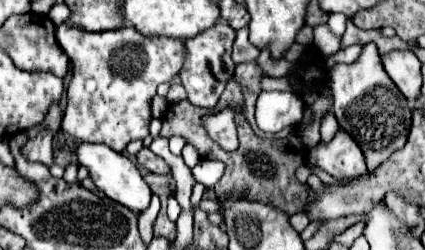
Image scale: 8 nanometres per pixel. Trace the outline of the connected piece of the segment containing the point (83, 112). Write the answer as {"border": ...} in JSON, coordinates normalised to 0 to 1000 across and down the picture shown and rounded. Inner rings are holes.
{"border":[[[141,96],[132,152],[155,224],[169,248],[169,320],[160,344],[160,424],[146,480],[146,528],[174,544],[184,568],[249,576],[268,608],[287,608],[301,568],[339,560],[348,544],[348,496],[358,480],[353,408],[367,384],[372,336],[405,320],[428,272],[428,160],[405,152],[334,152],[311,104],[249,128],[198,128],[169,96]]]}

